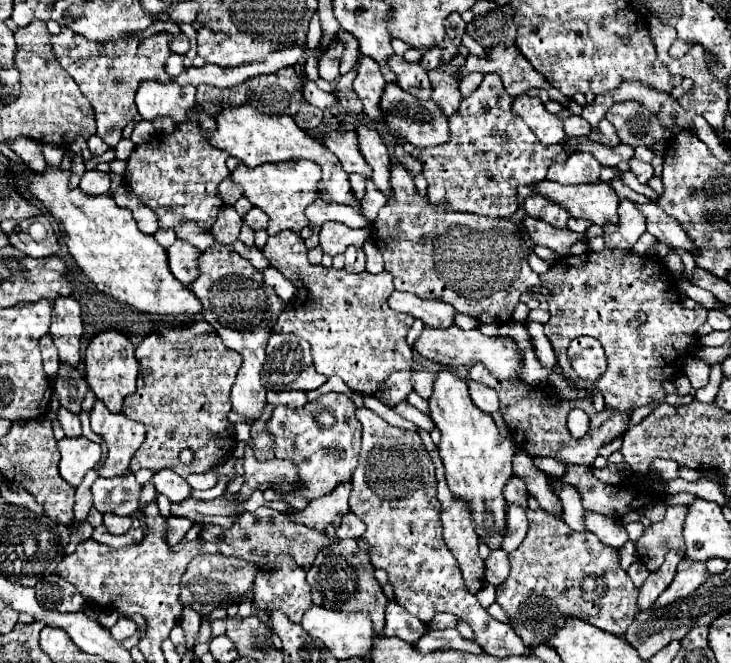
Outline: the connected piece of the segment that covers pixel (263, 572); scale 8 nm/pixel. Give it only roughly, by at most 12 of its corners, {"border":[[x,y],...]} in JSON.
{"border":[[288,554],[254,578],[254,604],[300,622],[312,606],[304,568]]}

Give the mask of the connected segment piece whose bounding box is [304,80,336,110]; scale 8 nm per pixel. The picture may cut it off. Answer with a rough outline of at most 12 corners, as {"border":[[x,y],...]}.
{"border":[[312,80],[304,82],[304,96],[316,108],[328,108],[336,98]]}

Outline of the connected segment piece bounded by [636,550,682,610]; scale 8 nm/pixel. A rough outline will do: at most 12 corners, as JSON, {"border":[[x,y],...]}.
{"border":[[668,552],[660,570],[642,584],[638,610],[654,606],[672,584],[682,556]]}

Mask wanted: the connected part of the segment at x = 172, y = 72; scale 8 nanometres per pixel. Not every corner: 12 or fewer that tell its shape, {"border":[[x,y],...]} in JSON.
{"border":[[172,53],[164,68],[176,77],[185,70],[183,55]]}

